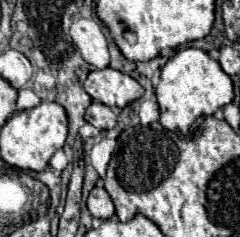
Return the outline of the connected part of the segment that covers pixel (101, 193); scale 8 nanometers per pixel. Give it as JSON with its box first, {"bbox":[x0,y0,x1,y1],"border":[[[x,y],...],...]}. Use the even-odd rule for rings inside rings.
{"bbox":[88,186,116,220],"border":[[[96,186],[96,188],[90,192],[90,196],[88,196],[88,210],[90,210],[92,216],[96,216],[96,218],[100,218],[100,220],[112,218],[112,216],[116,214],[110,194],[108,194],[104,188],[100,188],[100,186]]]}

